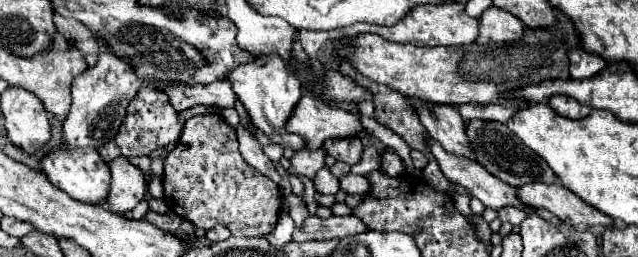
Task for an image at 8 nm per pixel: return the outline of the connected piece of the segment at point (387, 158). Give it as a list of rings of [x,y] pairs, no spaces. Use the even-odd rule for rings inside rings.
[[[386,151],[382,155],[382,167],[380,167],[388,177],[402,177],[404,175],[404,163],[402,159],[392,153],[392,151]]]

